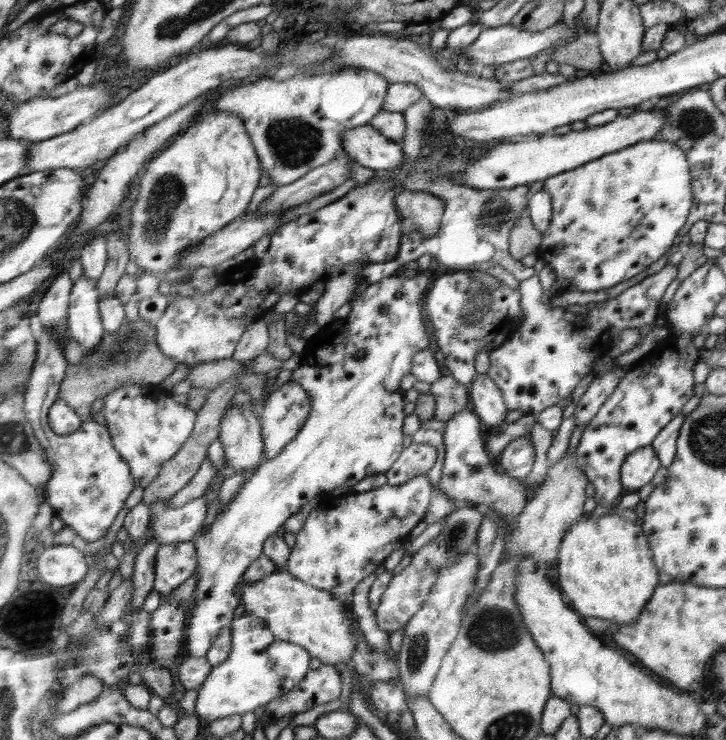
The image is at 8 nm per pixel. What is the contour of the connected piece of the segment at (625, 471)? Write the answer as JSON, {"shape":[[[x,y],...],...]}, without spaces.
{"shape":[[[642,447],[642,452],[634,451],[622,464],[622,484],[628,492],[638,491],[651,482],[661,467],[660,458],[652,447]]]}

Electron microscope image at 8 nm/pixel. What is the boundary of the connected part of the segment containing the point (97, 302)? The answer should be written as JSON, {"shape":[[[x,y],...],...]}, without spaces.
{"shape":[[[84,274],[72,291],[70,307],[70,331],[79,341],[84,357],[94,353],[107,334],[101,313],[100,279]]]}

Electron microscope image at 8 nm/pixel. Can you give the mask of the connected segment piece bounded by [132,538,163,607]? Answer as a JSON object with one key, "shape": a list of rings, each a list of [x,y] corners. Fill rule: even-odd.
{"shape":[[[152,538],[138,555],[134,576],[136,592],[132,600],[136,607],[144,607],[146,599],[155,589],[158,556],[162,547],[162,541]]]}

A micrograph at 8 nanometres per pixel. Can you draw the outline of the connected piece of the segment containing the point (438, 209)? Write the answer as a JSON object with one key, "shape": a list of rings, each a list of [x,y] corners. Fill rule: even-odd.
{"shape":[[[406,189],[394,195],[394,204],[402,218],[410,218],[420,227],[422,235],[438,231],[446,210],[446,204],[438,196]]]}

